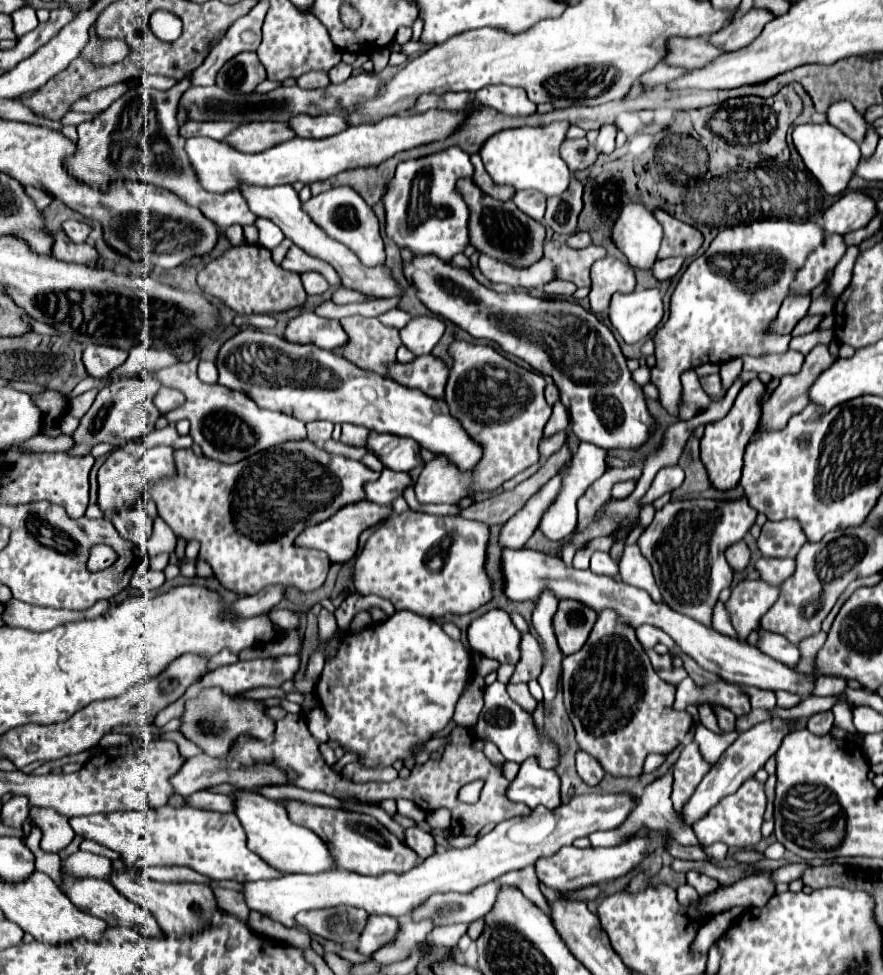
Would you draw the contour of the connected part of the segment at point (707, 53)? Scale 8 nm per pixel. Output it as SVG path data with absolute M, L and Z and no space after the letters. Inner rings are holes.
M672 38L668 40L666 64L682 68L702 68L708 60L722 56L720 48L712 48L706 38Z

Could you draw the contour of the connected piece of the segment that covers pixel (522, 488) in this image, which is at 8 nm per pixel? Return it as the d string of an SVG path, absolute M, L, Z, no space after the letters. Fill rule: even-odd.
M564 444L526 482L518 484L510 492L500 492L488 500L476 502L476 504L464 508L460 514L468 520L482 520L486 524L500 524L500 526L506 524L506 520L512 518L526 504L526 500L532 494L536 494L552 476L556 476L560 472L560 468L564 468L564 464L570 460L570 456L572 456L572 452L568 452L568 444Z

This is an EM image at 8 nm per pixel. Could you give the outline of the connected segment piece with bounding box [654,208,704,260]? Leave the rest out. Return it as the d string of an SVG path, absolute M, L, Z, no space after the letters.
M660 208L654 210L654 216L664 230L664 240L662 240L660 254L658 254L660 260L670 258L670 256L688 258L688 256L694 256L702 248L704 236L696 228L676 220L674 216L670 216L668 212L664 212Z

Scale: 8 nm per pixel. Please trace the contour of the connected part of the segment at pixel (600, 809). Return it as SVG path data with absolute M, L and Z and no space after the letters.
M578 794L568 804L548 810L538 806L530 816L510 818L500 824L486 836L478 838L476 844L468 848L450 848L442 854L436 852L424 862L420 862L412 872L384 876L362 876L348 870L328 870L316 876L308 874L284 874L274 880L248 882L244 886L244 898L250 910L268 914L272 920L294 928L294 916L302 910L322 910L336 906L354 906L364 908L368 914L382 914L402 918L410 910L420 906L428 896L436 892L472 892L476 886L494 882L502 874L534 866L536 860L554 856L562 846L570 846L576 838L588 836L596 830L614 830L624 824L628 814L634 808L632 794Z

